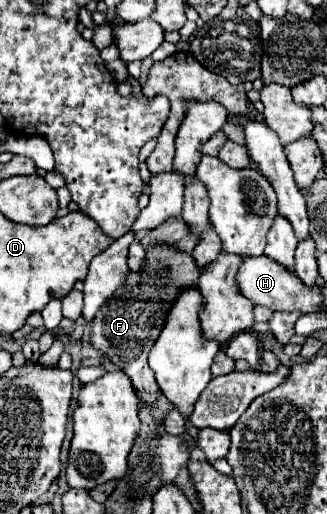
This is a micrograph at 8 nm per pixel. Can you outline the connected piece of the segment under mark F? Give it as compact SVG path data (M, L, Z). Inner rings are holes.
M158 246L146 250L148 260L148 272L134 274L130 272L126 284L116 290L114 298L106 302L100 312L96 312L96 318L92 320L92 344L110 360L124 370L140 398L152 406L156 402L158 384L154 380L154 372L148 366L148 352L152 344L156 342L162 324L166 322L166 310L172 306L174 296L184 286L196 286L200 272L196 270L196 262L190 254L176 252L168 246ZM170 268L170 272L162 272Z

